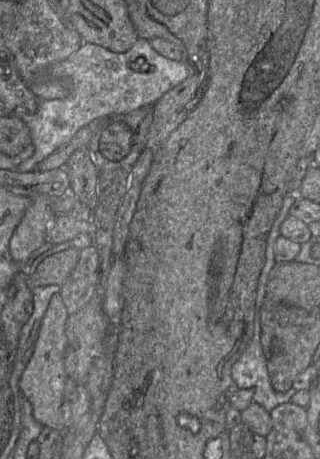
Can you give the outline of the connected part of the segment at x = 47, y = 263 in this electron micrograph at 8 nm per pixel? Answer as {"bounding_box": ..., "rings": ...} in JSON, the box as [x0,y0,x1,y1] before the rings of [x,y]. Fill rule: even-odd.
{"bounding_box":[27,248,80,290],"rings":[[[67,248],[46,257],[27,279],[27,285],[32,290],[37,286],[61,286],[76,267],[80,250]]]}

